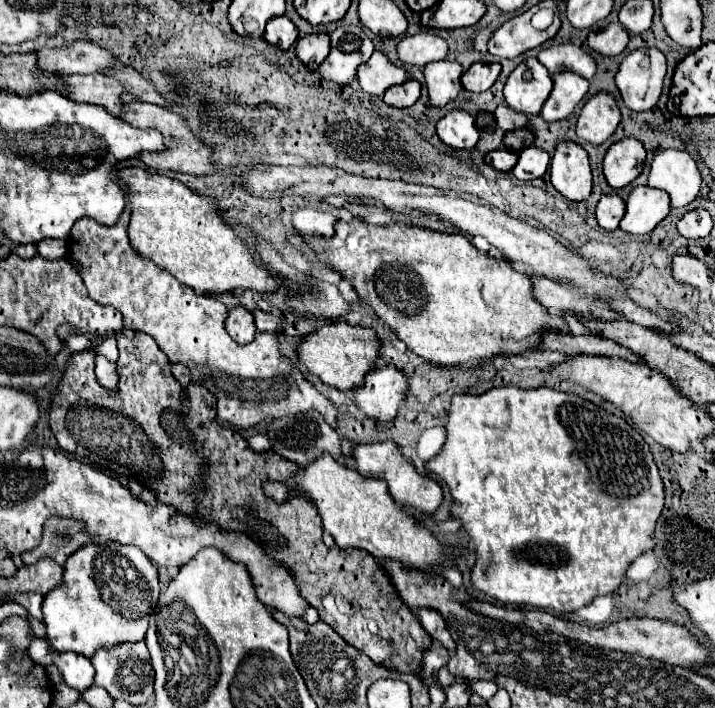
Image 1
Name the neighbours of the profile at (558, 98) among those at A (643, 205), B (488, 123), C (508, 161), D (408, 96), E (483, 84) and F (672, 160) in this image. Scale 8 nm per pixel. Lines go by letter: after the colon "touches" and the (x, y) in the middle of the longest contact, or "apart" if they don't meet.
A: apart
B: apart
C: apart
D: apart
E: apart
F: apart

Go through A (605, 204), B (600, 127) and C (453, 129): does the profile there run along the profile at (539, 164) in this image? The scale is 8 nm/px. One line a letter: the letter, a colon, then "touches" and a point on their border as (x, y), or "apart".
A: apart
B: apart
C: apart

